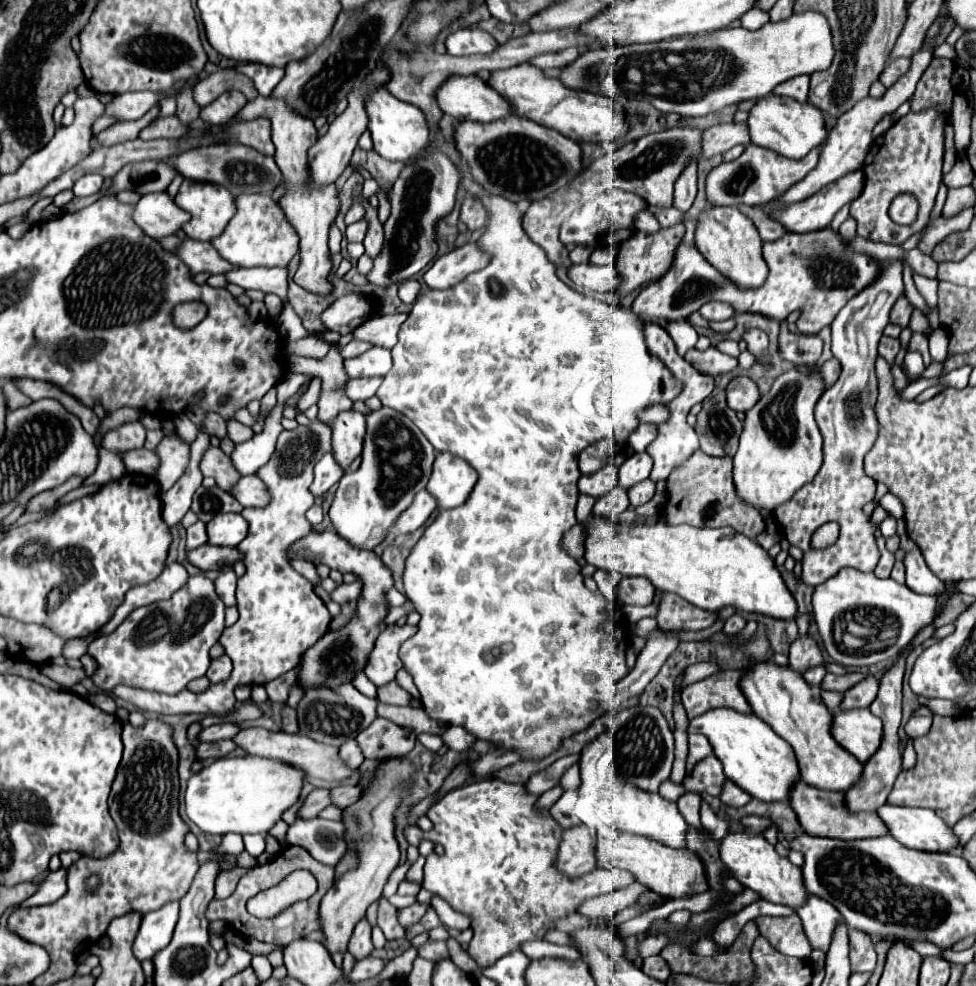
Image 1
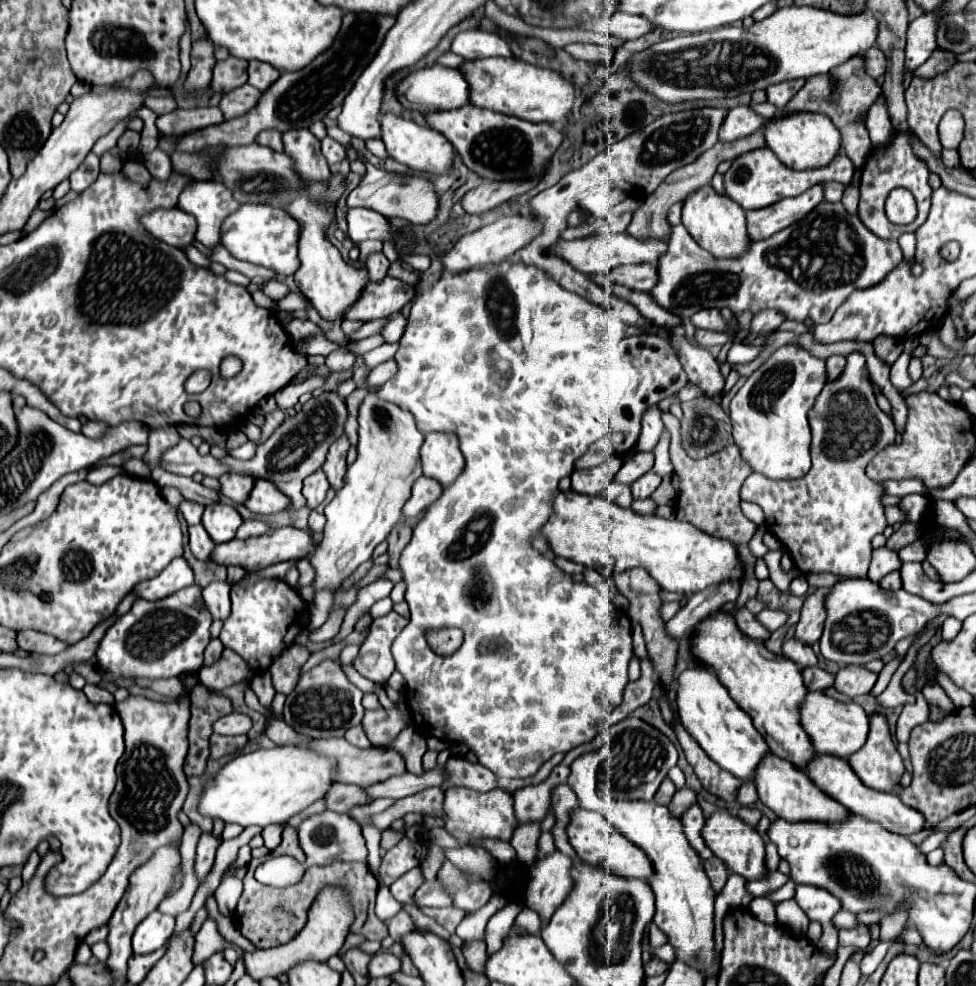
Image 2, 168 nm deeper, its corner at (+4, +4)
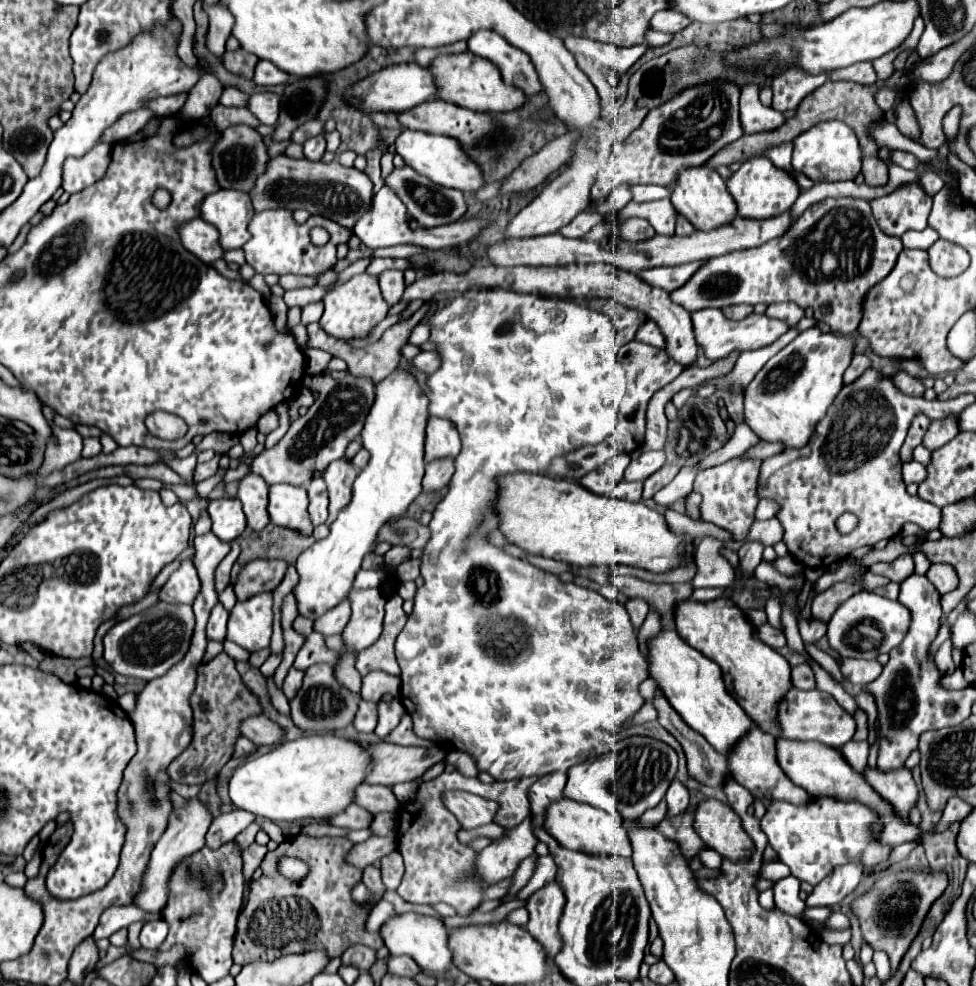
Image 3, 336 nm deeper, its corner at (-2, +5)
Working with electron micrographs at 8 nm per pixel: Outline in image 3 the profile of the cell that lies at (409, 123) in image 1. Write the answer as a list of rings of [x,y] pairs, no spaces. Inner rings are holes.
[[[406,128],[396,138],[396,154],[400,154],[404,158],[406,166],[420,172],[420,176],[428,176],[428,180],[432,180],[444,188],[454,188],[464,194],[474,194],[484,186],[484,176],[482,176],[480,166],[462,150],[462,146],[456,138]]]

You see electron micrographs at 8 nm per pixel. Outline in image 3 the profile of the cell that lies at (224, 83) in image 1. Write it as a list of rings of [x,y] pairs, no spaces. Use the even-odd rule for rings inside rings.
[[[238,48],[234,52],[224,52],[222,60],[224,60],[226,70],[230,70],[230,72],[242,76],[242,78],[248,78],[248,80],[254,76],[254,66],[258,62],[256,56],[244,52],[242,48]]]

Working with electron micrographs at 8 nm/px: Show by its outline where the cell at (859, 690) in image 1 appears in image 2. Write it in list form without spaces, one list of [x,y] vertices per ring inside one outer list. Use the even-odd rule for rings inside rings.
[[[850,665],[850,667],[844,667],[836,673],[836,683],[834,687],[848,695],[850,699],[858,697],[858,695],[868,695],[876,683],[878,675],[866,671],[864,667],[858,667],[858,665]]]

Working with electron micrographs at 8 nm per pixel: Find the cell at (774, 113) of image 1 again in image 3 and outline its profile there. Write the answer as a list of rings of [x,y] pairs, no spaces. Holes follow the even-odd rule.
[[[820,122],[800,134],[794,140],[792,168],[796,172],[806,174],[814,182],[838,182],[838,180],[854,180],[862,168],[862,150],[856,132],[844,122]]]

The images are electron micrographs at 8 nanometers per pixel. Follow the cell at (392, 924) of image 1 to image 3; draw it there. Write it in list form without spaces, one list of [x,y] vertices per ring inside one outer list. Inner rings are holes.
[[[294,836],[284,840],[274,852],[268,852],[260,868],[264,876],[252,880],[246,906],[240,910],[234,934],[234,964],[252,964],[254,960],[276,960],[286,954],[300,954],[312,948],[326,948],[328,958],[338,958],[354,944],[378,950],[382,946],[380,932],[366,932],[364,922],[368,910],[360,908],[350,896],[352,886],[362,872],[346,864],[344,856],[352,848],[346,838],[310,838]],[[290,854],[308,864],[308,874],[294,882],[278,872],[278,860]]]

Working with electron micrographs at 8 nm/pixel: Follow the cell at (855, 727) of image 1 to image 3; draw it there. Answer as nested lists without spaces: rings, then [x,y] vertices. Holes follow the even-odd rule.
[[[798,688],[788,690],[784,694],[784,700],[780,700],[778,704],[776,722],[780,726],[780,738],[816,740],[836,750],[840,750],[846,742],[850,742],[856,732],[854,718],[848,712],[844,712],[830,694],[820,692],[820,690],[808,690],[808,692],[798,690]]]

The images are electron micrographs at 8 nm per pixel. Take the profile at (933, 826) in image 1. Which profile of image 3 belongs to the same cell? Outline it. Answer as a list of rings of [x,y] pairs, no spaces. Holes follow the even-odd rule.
[[[778,738],[776,740],[776,760],[778,760],[780,768],[784,770],[784,774],[788,774],[788,778],[794,784],[804,788],[812,796],[836,796],[840,800],[860,800],[862,804],[876,810],[884,818],[892,816],[892,806],[888,802],[884,802],[870,788],[870,784],[866,782],[866,778],[860,772],[854,772],[848,766],[848,762],[842,758],[842,754],[838,750],[832,750],[820,742],[802,742],[802,740]]]

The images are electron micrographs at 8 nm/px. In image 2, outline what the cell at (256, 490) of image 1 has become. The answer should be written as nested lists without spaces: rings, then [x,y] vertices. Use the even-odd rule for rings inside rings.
[[[258,479],[248,495],[248,501],[244,501],[244,505],[256,515],[272,515],[272,513],[284,511],[290,505],[290,501],[288,497],[278,493],[278,489],[270,481]]]

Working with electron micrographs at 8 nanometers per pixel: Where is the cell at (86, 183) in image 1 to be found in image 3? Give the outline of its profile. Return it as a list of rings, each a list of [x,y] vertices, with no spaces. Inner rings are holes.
[[[96,144],[90,152],[86,152],[80,158],[68,158],[64,162],[62,172],[62,188],[68,194],[76,194],[88,186],[92,186],[96,180],[100,180],[110,164],[110,144]]]

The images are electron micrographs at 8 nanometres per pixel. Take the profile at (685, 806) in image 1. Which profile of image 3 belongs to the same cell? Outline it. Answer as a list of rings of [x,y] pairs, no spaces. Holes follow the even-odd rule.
[[[708,848],[700,852],[700,860],[706,868],[720,868],[720,864],[722,864],[722,856],[714,850],[708,850]]]

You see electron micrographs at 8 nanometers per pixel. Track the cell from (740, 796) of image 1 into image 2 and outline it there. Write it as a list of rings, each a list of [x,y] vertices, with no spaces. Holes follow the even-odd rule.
[[[744,783],[740,789],[738,789],[738,795],[736,795],[736,801],[742,803],[742,805],[752,805],[754,801],[758,799],[758,791],[754,791],[754,785]]]

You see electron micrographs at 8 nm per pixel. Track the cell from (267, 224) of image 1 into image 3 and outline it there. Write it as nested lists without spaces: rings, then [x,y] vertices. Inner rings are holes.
[[[264,210],[256,214],[248,226],[252,238],[242,246],[246,252],[246,262],[260,274],[304,274],[304,276],[318,276],[328,268],[336,266],[336,246],[346,244],[352,236],[352,230],[324,218],[324,216],[310,216],[304,224],[296,224],[292,212],[282,210]],[[322,226],[330,232],[330,242],[326,246],[314,246],[310,242],[310,228]]]

